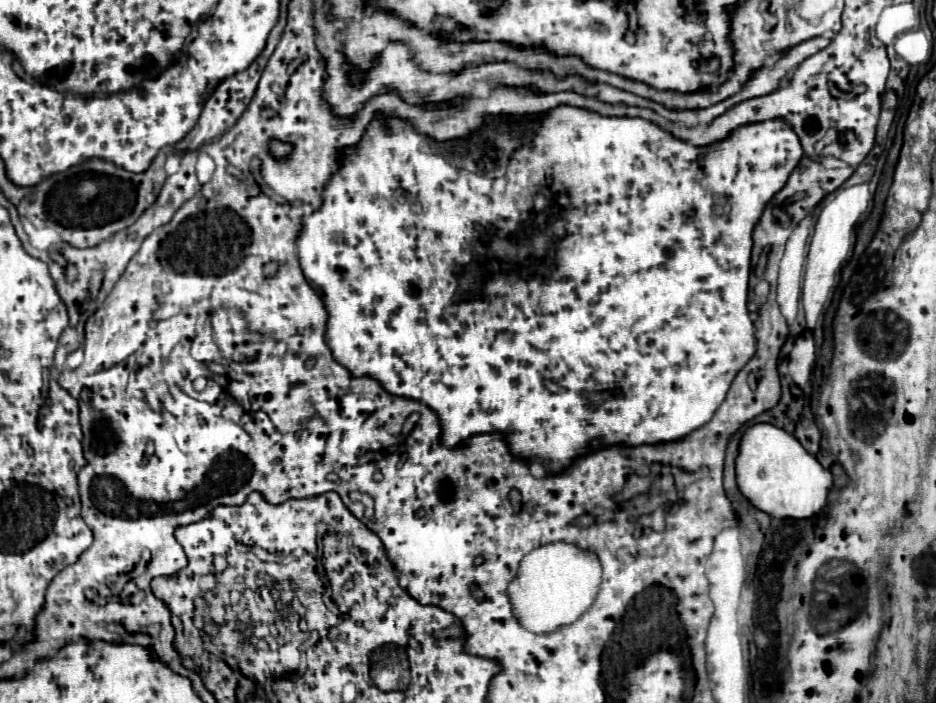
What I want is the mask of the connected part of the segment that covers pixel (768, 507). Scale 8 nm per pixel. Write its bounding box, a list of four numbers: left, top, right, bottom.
[736,423,832,519]

